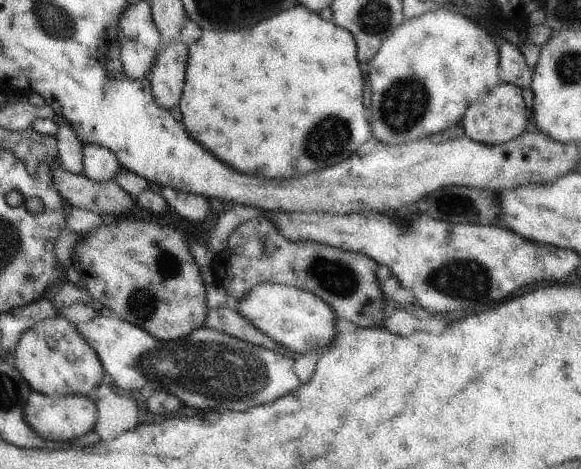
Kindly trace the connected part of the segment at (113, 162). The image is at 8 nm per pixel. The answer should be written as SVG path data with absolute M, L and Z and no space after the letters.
M83 145L83 174L90 180L105 185L121 171L117 156L102 145Z

